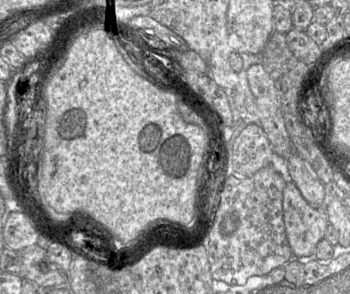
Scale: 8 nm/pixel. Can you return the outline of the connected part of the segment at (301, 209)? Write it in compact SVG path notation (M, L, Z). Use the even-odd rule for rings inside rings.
M288 181L283 191L283 221L285 233L294 258L314 258L315 249L319 241L324 239L329 225L327 216L322 208L312 206L300 193L297 186Z

